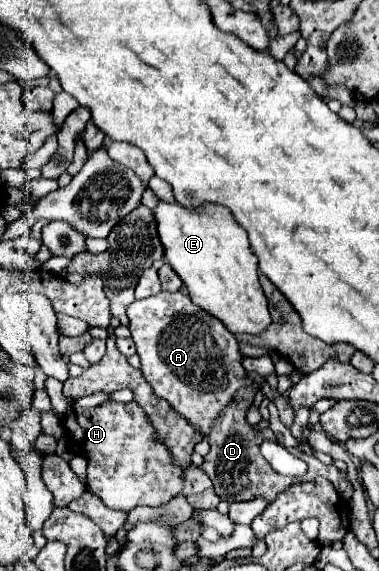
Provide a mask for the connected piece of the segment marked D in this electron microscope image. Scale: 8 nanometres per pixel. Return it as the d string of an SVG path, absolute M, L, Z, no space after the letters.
M259 383L239 389L235 399L215 419L211 433L207 437L211 451L205 455L203 471L211 477L215 493L229 503L231 501L249 501L255 497L263 497L271 503L277 497L277 493L281 493L285 487L295 483L293 477L285 477L285 475L279 475L277 471L273 471L273 467L265 461L265 457L259 451L259 445L263 441L275 441L275 433L271 429L263 431L263 433L255 433L253 427L245 419L245 411L249 409L257 389L259 389Z

